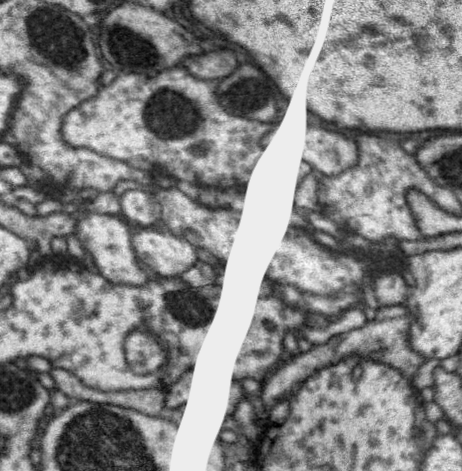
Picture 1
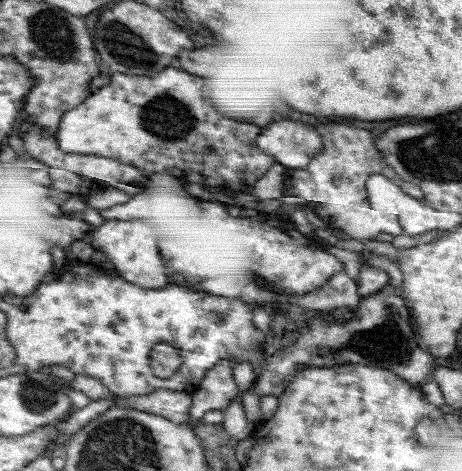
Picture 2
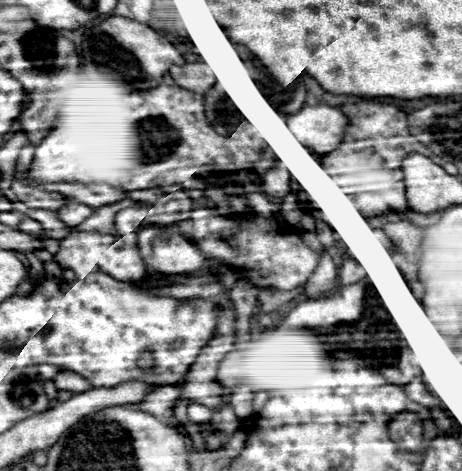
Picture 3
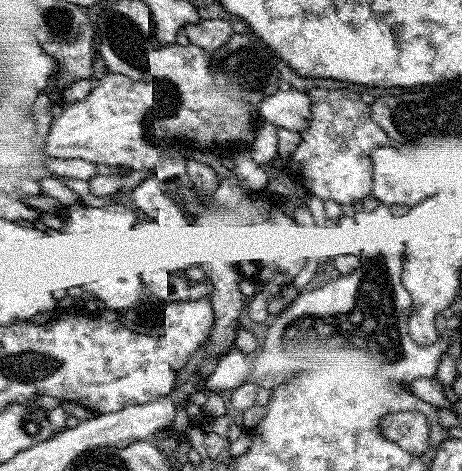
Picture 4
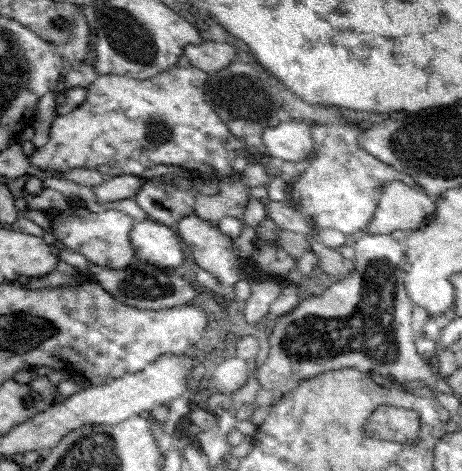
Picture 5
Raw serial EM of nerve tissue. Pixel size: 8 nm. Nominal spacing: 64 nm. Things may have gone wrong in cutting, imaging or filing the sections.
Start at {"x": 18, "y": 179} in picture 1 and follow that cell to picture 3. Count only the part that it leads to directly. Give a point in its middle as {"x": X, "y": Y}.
{"x": 7, "y": 158}

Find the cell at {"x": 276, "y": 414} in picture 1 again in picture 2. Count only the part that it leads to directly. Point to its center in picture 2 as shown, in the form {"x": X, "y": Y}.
{"x": 270, "y": 405}

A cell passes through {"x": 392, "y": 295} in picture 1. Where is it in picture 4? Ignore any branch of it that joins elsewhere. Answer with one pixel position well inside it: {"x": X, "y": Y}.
{"x": 347, "y": 264}

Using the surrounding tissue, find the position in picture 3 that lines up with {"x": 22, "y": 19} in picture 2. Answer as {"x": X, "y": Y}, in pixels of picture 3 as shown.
{"x": 13, "y": 39}

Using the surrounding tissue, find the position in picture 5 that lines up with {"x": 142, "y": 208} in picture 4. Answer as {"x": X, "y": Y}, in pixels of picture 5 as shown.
{"x": 144, "y": 213}

